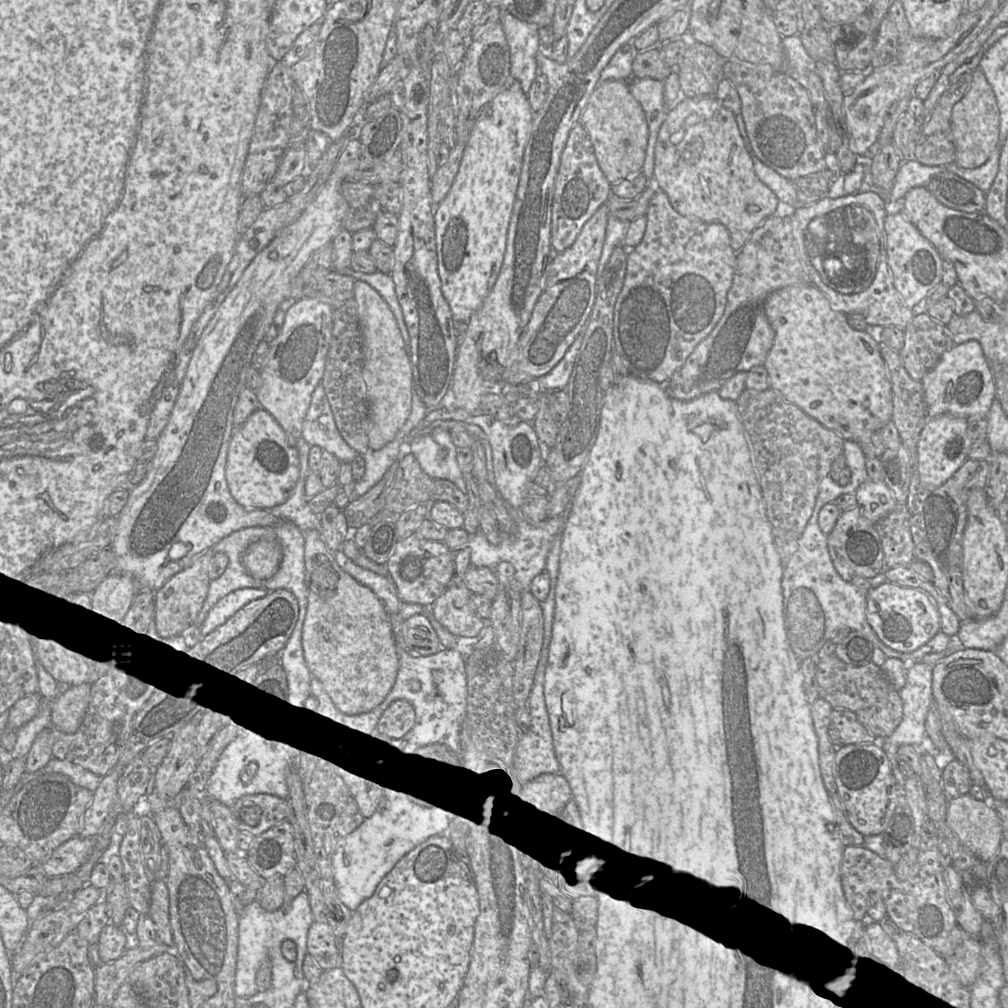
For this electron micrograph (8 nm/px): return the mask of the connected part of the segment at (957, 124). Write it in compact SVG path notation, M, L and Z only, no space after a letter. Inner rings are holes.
M978 68L972 71L972 81L967 92L962 99L953 106L951 114L951 131L955 144L955 164L963 169L977 168L983 165L990 158L998 145L999 109L996 97L985 75Z

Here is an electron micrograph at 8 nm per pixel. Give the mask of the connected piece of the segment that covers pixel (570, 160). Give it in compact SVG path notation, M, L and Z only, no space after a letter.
M577 123L571 129L561 154L560 166L554 184L551 208L551 247L558 253L569 248L578 237L583 225L611 196L612 184L601 171L592 143L584 127Z

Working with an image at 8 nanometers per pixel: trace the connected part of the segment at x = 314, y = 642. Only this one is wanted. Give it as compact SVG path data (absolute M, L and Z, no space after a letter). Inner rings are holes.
M318 530L305 532L304 561L308 591L302 630L304 660L341 710L367 713L386 698L399 669L390 614L370 588L341 569Z

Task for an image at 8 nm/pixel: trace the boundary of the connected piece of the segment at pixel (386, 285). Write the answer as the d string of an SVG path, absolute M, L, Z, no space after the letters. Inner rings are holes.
M352 268L341 271L339 273L350 275L355 280L365 281L381 295L381 297L386 301L389 308L391 309L400 329L404 344L409 351L409 333L404 322L402 310L396 295L395 284L392 276L390 274L381 273L378 270L374 273L366 274L356 272Z

